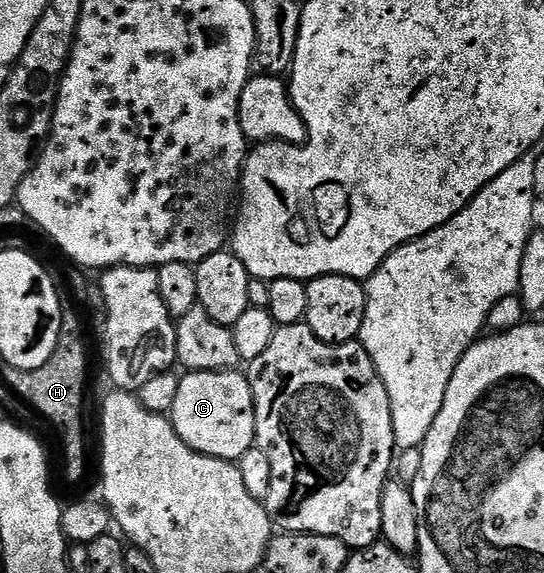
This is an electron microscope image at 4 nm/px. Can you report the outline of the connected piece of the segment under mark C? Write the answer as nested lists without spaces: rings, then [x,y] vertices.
[[[241,370],[233,371],[191,371],[180,378],[180,390],[176,393],[176,405],[172,405],[169,420],[174,424],[176,433],[194,451],[211,455],[217,459],[237,461],[255,446],[254,430],[256,413],[254,412],[254,394],[250,388],[249,378],[241,375]]]

